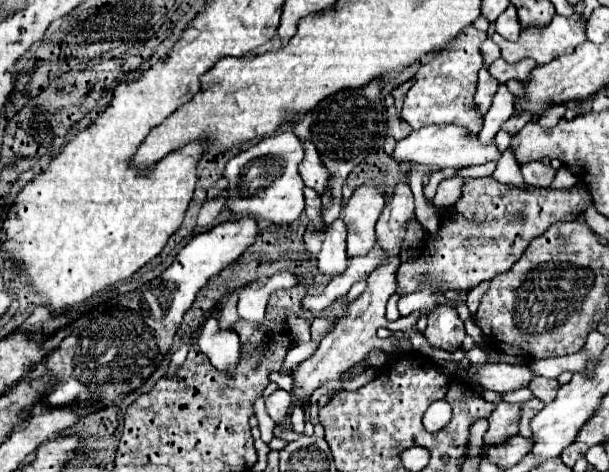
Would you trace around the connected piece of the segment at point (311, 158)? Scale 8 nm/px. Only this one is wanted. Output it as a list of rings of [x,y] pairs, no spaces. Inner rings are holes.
[[[310,141],[304,143],[304,161],[300,165],[300,175],[306,183],[306,187],[314,189],[318,195],[322,195],[328,189],[328,179],[330,179],[330,171],[322,165],[318,151],[314,149],[314,145]]]

